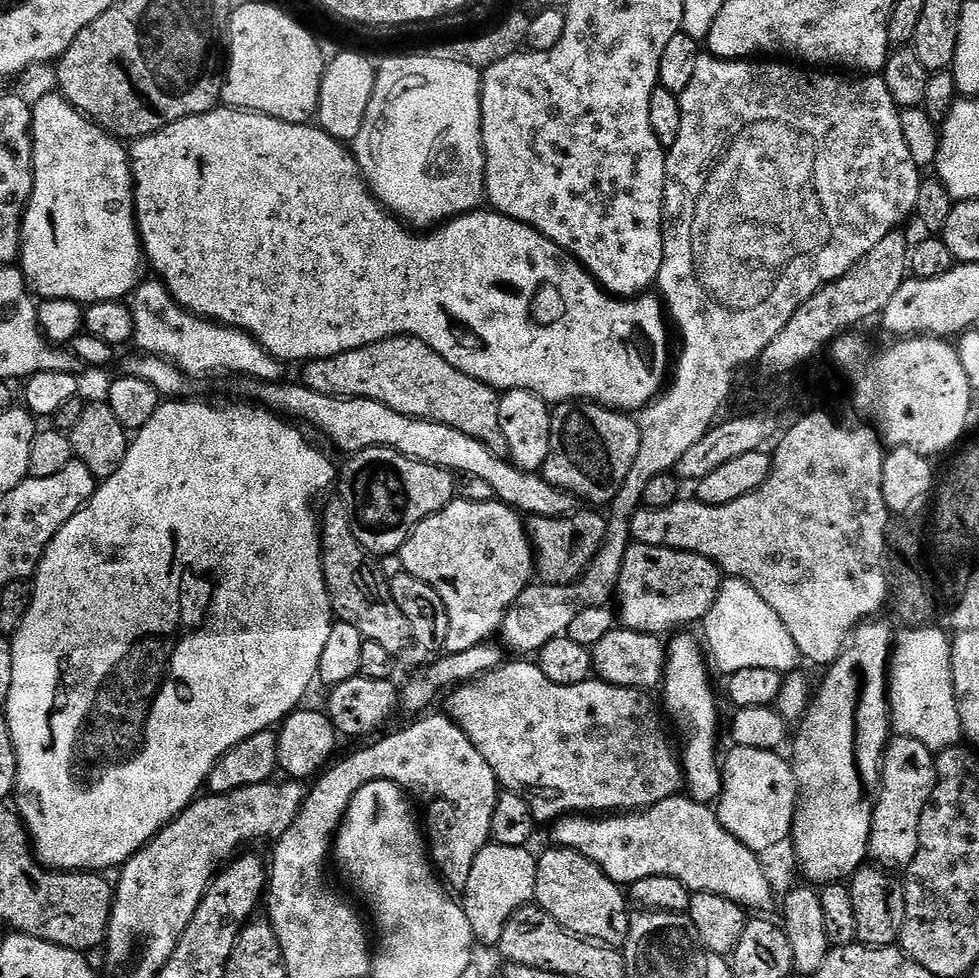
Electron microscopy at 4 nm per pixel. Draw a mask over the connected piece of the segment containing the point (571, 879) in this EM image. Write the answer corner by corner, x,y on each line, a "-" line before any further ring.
548,846
544,853
539,853
536,861
534,886
536,887
535,907
550,914
550,918
554,918
558,927
563,928
571,936
578,936
580,939
594,944
602,944
615,949
621,947
622,937
627,933
630,919
629,901
626,899
625,893
624,896
620,893
623,892
621,885
615,884
599,866
589,862
583,854
569,848

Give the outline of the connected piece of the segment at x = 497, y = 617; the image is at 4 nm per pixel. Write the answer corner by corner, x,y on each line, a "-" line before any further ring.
459,498
452,499
441,512
426,518
410,534
410,538
401,546
398,553
403,571
422,578
434,586
434,594
442,598
442,606
448,615
448,629
444,639
443,651
465,652
474,646
485,643
488,636
499,629
504,620
504,613
534,580
534,553
521,513
506,507
499,500
486,502
466,502

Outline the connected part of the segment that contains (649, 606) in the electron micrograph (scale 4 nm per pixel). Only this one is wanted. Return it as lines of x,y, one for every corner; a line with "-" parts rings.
633,542
626,550
624,569
620,575
619,623
630,630
651,636
660,636
664,632
675,633
686,624
703,621
717,598
721,583
720,568
696,552

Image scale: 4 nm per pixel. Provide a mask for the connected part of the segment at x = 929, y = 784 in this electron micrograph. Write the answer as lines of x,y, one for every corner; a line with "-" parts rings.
896,736
889,739
882,761
882,787
878,792
880,800
878,796
872,810
872,837
868,843
868,851
873,861
879,862
888,870
893,870
892,868
907,869
918,850
918,826
922,818
922,810
928,805
935,785
936,756
933,752
914,738

